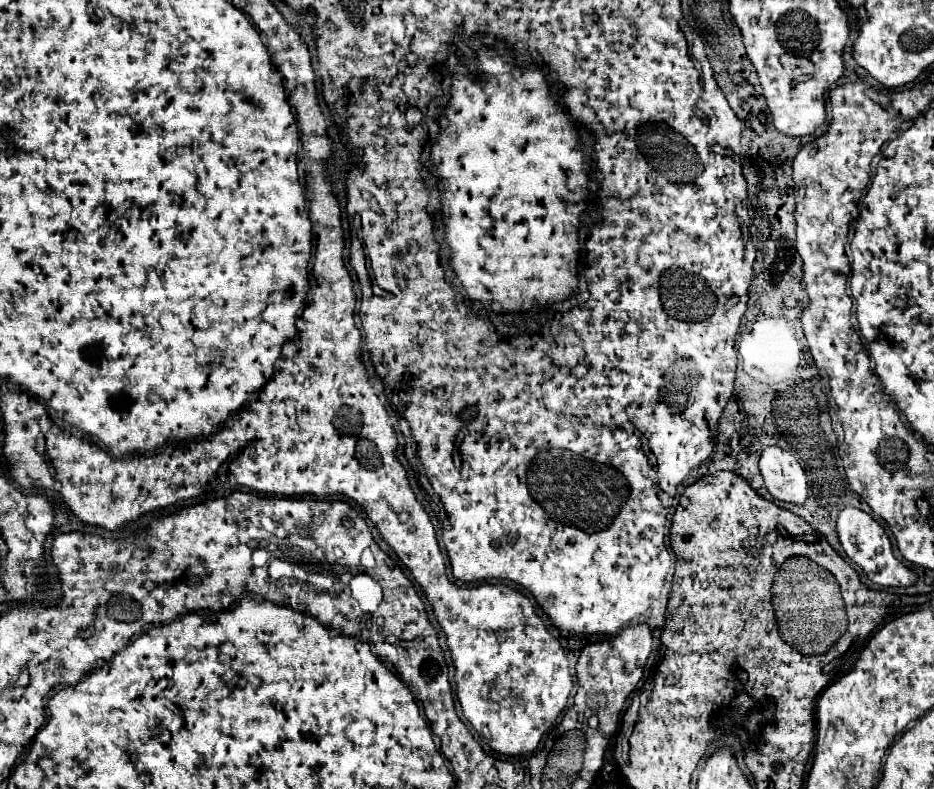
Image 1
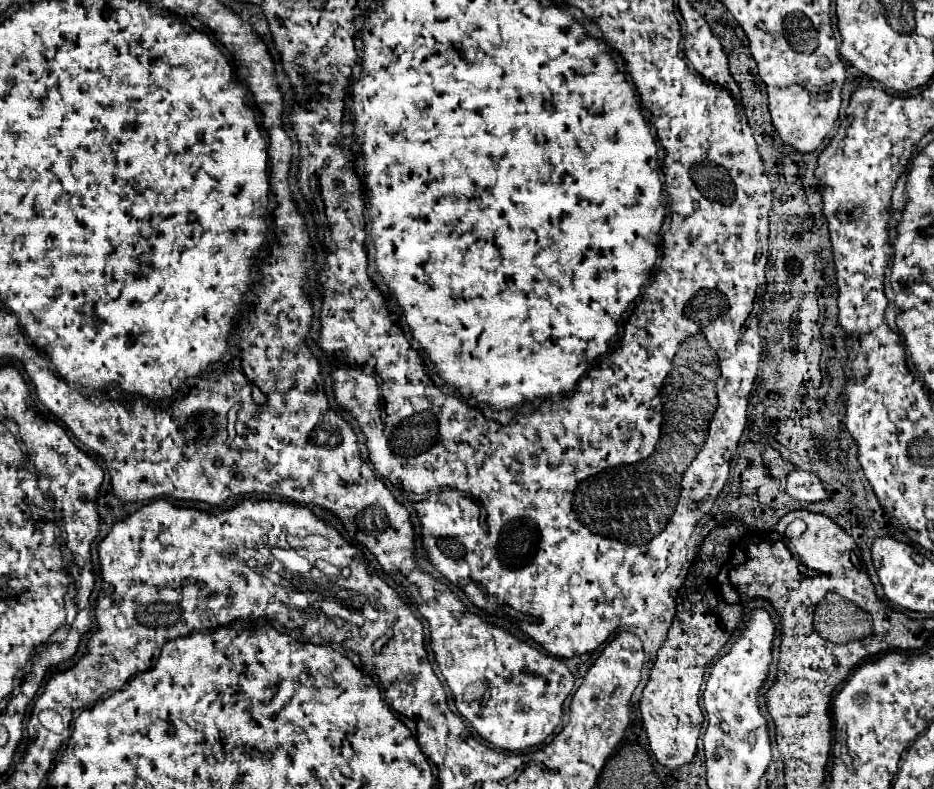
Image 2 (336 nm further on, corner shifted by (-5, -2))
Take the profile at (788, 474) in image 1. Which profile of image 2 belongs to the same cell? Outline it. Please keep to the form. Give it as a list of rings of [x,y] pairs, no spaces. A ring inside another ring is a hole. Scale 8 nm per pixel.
[[[796,470],[788,476],[788,486],[786,492],[798,500],[806,502],[820,502],[820,500],[830,500],[832,492],[828,492],[822,484],[822,480],[814,472],[804,472]]]

